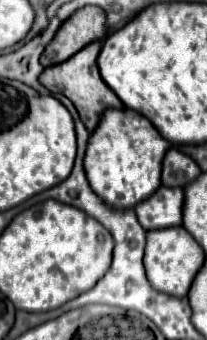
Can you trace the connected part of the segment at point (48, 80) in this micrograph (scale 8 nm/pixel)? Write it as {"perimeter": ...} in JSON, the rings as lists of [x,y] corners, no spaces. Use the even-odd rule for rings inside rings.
{"perimeter":[[[92,42],[90,46],[86,46],[86,50],[80,50],[78,54],[74,54],[74,58],[68,58],[66,62],[58,64],[58,66],[50,66],[42,72],[42,78],[40,82],[50,90],[50,92],[60,92],[72,100],[72,104],[76,106],[78,114],[80,114],[80,120],[84,122],[84,126],[94,132],[100,124],[100,118],[102,114],[108,110],[108,108],[118,108],[122,110],[122,102],[120,98],[106,86],[106,82],[102,80],[100,76],[100,70],[98,70],[98,54],[102,50],[102,44],[100,42]]]}

